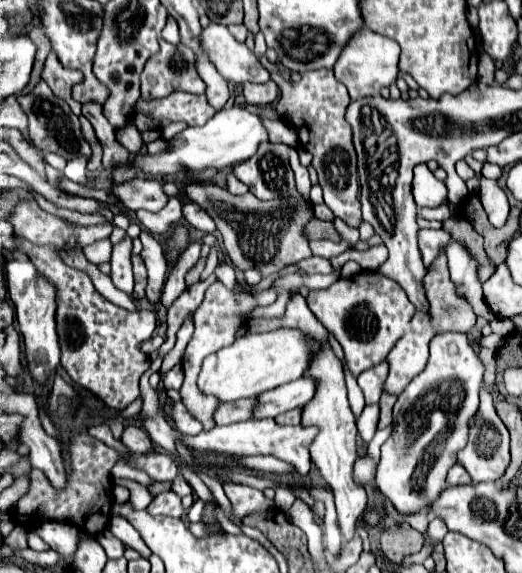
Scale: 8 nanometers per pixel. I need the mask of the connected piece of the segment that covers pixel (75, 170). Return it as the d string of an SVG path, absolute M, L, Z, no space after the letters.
M80 155L78 159L72 159L68 161L66 169L64 169L64 175L68 177L71 181L76 181L76 183L83 185L87 180L87 160L84 155Z

